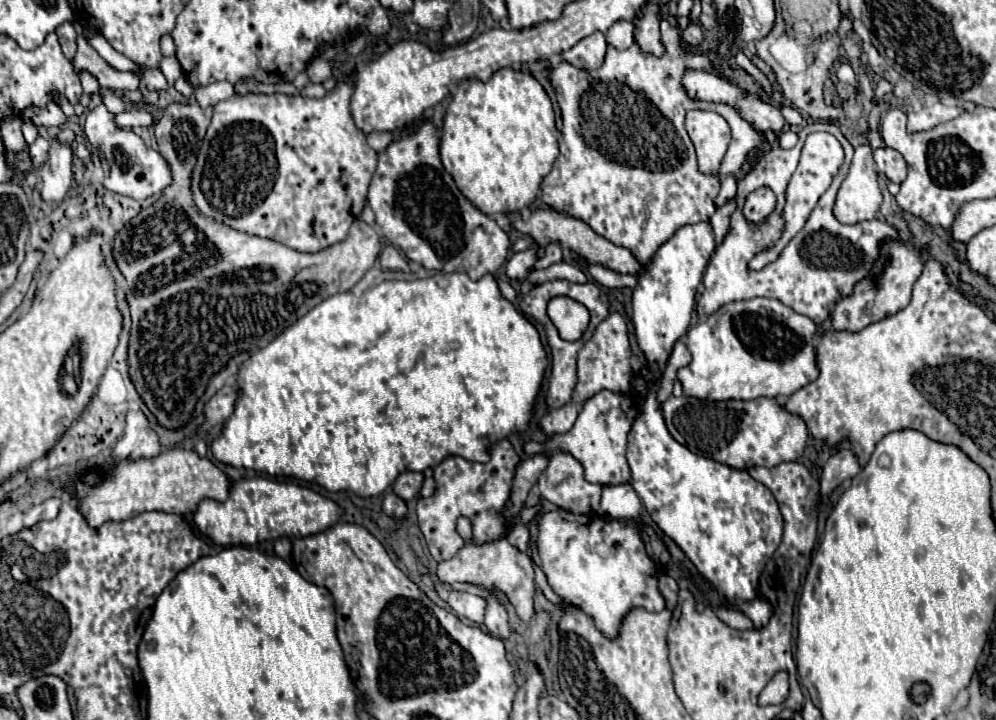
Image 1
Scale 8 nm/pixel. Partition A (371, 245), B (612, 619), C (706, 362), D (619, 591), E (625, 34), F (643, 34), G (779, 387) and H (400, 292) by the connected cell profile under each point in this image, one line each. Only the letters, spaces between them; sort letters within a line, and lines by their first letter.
A
B D
C G
E
F
H

